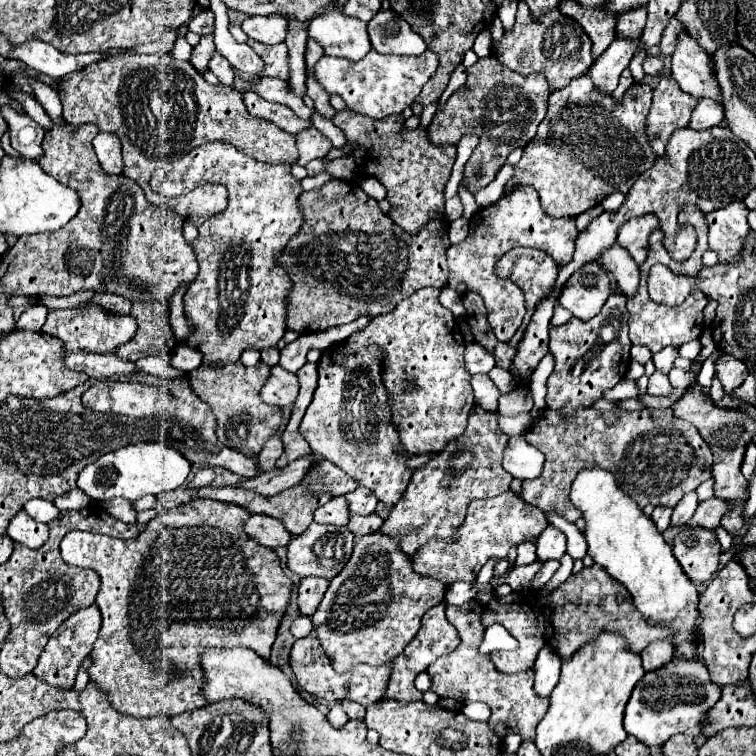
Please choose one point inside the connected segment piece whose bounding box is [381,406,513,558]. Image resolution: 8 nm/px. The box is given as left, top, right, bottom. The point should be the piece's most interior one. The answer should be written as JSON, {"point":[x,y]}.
{"point":[434,503]}

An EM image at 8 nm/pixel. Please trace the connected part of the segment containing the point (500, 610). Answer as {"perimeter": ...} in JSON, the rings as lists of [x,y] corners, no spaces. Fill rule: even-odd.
{"perimeter":[[[509,594],[509,596],[495,596],[483,610],[483,616],[481,616],[481,622],[485,628],[489,628],[491,624],[501,624],[517,642],[519,642],[519,648],[513,650],[513,652],[493,652],[491,654],[491,662],[495,664],[495,668],[499,672],[505,672],[505,674],[517,674],[517,672],[523,672],[523,670],[529,670],[533,668],[535,664],[535,658],[537,658],[537,652],[543,648],[545,644],[545,638],[543,638],[543,616],[539,612],[535,612],[535,608],[525,600],[521,598],[519,594]]]}

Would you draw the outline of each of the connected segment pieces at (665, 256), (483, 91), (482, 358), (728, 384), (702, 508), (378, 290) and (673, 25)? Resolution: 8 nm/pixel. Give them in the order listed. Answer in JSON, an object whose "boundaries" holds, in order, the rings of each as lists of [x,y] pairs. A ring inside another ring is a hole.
{"boundaries":[[[[683,204],[681,212],[679,212],[679,222],[681,224],[691,224],[695,226],[697,230],[697,248],[695,248],[695,254],[685,260],[683,264],[675,264],[675,260],[669,256],[669,252],[665,252],[663,244],[661,244],[661,230],[653,230],[651,236],[649,236],[649,254],[647,254],[647,260],[639,266],[641,268],[641,280],[639,280],[639,290],[633,298],[627,296],[627,312],[629,312],[629,326],[631,326],[631,342],[633,344],[641,344],[641,346],[647,346],[653,354],[659,352],[661,348],[665,346],[675,346],[679,348],[681,344],[689,342],[689,340],[695,340],[701,336],[701,326],[703,326],[703,308],[707,306],[707,296],[701,296],[701,292],[693,292],[681,306],[677,308],[669,308],[669,306],[661,306],[661,304],[653,304],[653,300],[649,300],[649,294],[647,294],[647,272],[653,264],[665,264],[669,270],[677,275],[684,274],[697,274],[703,264],[701,264],[701,256],[705,250],[709,250],[707,246],[707,224],[705,224],[705,214],[693,206],[693,204]]],[[[491,56],[479,58],[471,68],[467,68],[465,86],[459,88],[433,116],[429,136],[435,144],[457,144],[465,132],[481,132],[477,134],[481,142],[465,166],[465,184],[469,192],[475,194],[495,178],[509,152],[523,148],[535,138],[537,126],[547,114],[549,94],[551,88],[545,76],[521,76],[497,64]]],[[[465,344],[465,368],[469,374],[487,374],[493,366],[493,356],[489,356],[489,352],[485,352],[479,344]]],[[[719,354],[715,360],[715,376],[719,378],[725,392],[733,392],[745,380],[747,368],[741,360],[729,354]]],[[[709,498],[699,504],[697,512],[693,514],[693,520],[689,524],[703,526],[703,528],[717,528],[721,522],[721,516],[733,508],[731,500],[723,498]]],[[[331,180],[323,188],[303,192],[299,204],[305,212],[305,224],[279,256],[279,264],[295,280],[287,328],[311,334],[349,324],[359,316],[387,314],[415,290],[447,284],[445,252],[451,242],[443,222],[429,222],[417,236],[405,236],[359,184],[343,180]]],[[[673,18],[673,20],[669,22],[669,26],[665,28],[663,38],[661,38],[661,44],[659,44],[659,48],[661,48],[661,54],[663,54],[663,56],[671,56],[671,54],[673,54],[673,50],[675,50],[675,44],[677,44],[677,38],[679,38],[681,30],[687,30],[687,28],[683,26],[683,22],[679,22],[679,20],[675,20],[675,18]]]]}

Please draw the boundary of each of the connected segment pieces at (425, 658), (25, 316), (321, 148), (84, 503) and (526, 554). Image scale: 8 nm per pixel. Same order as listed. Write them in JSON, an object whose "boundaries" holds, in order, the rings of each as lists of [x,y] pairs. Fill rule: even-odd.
{"boundaries":[[[[433,606],[429,612],[425,612],[423,620],[421,620],[421,628],[415,634],[415,638],[405,646],[405,650],[393,660],[391,666],[391,680],[387,686],[387,692],[383,694],[383,700],[399,700],[401,704],[411,704],[423,698],[423,694],[415,688],[415,676],[425,672],[427,666],[437,660],[439,656],[445,656],[445,652],[453,652],[453,648],[457,648],[457,632],[453,632],[453,626],[447,622],[445,618],[445,606]]],[[[37,304],[37,306],[29,306],[23,314],[21,314],[21,318],[19,318],[19,322],[17,322],[17,328],[19,330],[33,330],[33,332],[39,332],[41,330],[41,326],[43,326],[43,318],[47,318],[47,308],[45,306],[41,306],[41,304]]],[[[309,128],[301,134],[297,134],[297,150],[299,150],[299,160],[297,164],[307,166],[307,162],[315,158],[325,158],[331,150],[331,142],[315,128]]],[[[73,488],[71,492],[65,492],[63,496],[57,496],[57,498],[53,500],[53,504],[55,504],[61,512],[65,512],[65,510],[81,510],[81,508],[87,508],[87,506],[91,504],[91,500],[89,500],[89,496],[85,496],[79,488]]],[[[531,538],[527,542],[521,542],[517,546],[517,564],[533,564],[537,560],[537,554],[535,554],[535,540],[537,538]]]]}

